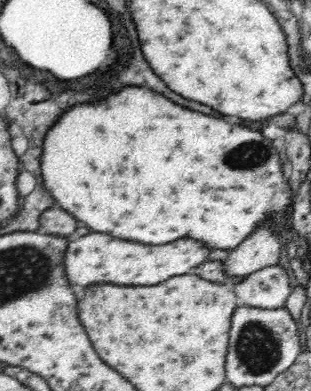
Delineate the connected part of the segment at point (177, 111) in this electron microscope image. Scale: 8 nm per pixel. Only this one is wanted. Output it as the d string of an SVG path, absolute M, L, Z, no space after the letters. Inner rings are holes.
M123 87L117 93L111 93L107 99L97 101L97 103L83 103L83 105L75 105L73 113L69 111L65 115L65 119L61 121L61 115L57 121L52 121L47 129L43 139L43 151L41 151L41 177L43 185L47 187L47 191L53 195L53 199L67 211L71 213L75 219L83 221L87 227L91 227L93 231L99 233L109 233L113 237L125 237L129 241L139 241L145 245L163 245L167 241L175 241L181 237L193 237L197 241L203 241L205 245L213 247L213 249L235 249L247 235L251 235L255 231L257 225L261 225L267 217L276 219L276 228L283 231L283 217L289 206L293 206L293 197L289 184L287 184L287 176L281 170L281 151L278 145L265 138L257 130L253 130L249 124L229 125L217 117L209 117L191 109L185 109L173 101L167 101L165 97L161 97L159 93L145 89L145 87Z

